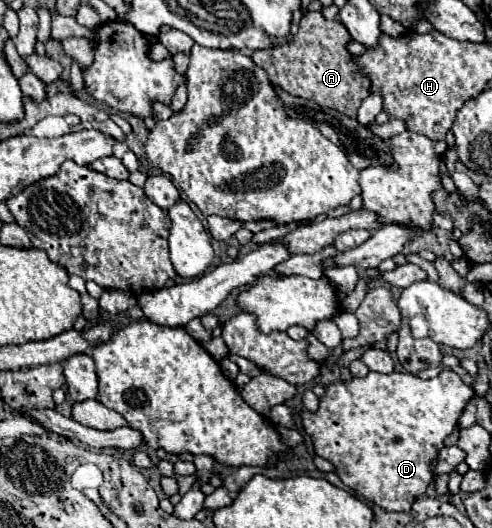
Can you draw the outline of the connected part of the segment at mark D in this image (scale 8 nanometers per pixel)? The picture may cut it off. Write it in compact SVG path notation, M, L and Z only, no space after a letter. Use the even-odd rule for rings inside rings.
M444 368L436 378L430 380L420 380L418 376L408 372L370 372L366 378L352 378L350 382L330 384L326 388L326 396L320 400L318 412L304 412L302 424L306 428L306 434L312 438L316 454L336 466L340 480L348 488L374 502L382 510L408 512L414 498L426 492L428 484L434 480L434 474L452 472L460 462L464 462L466 454L458 446L444 448L442 442L456 428L458 418L472 396L474 390L466 386L450 368Z

